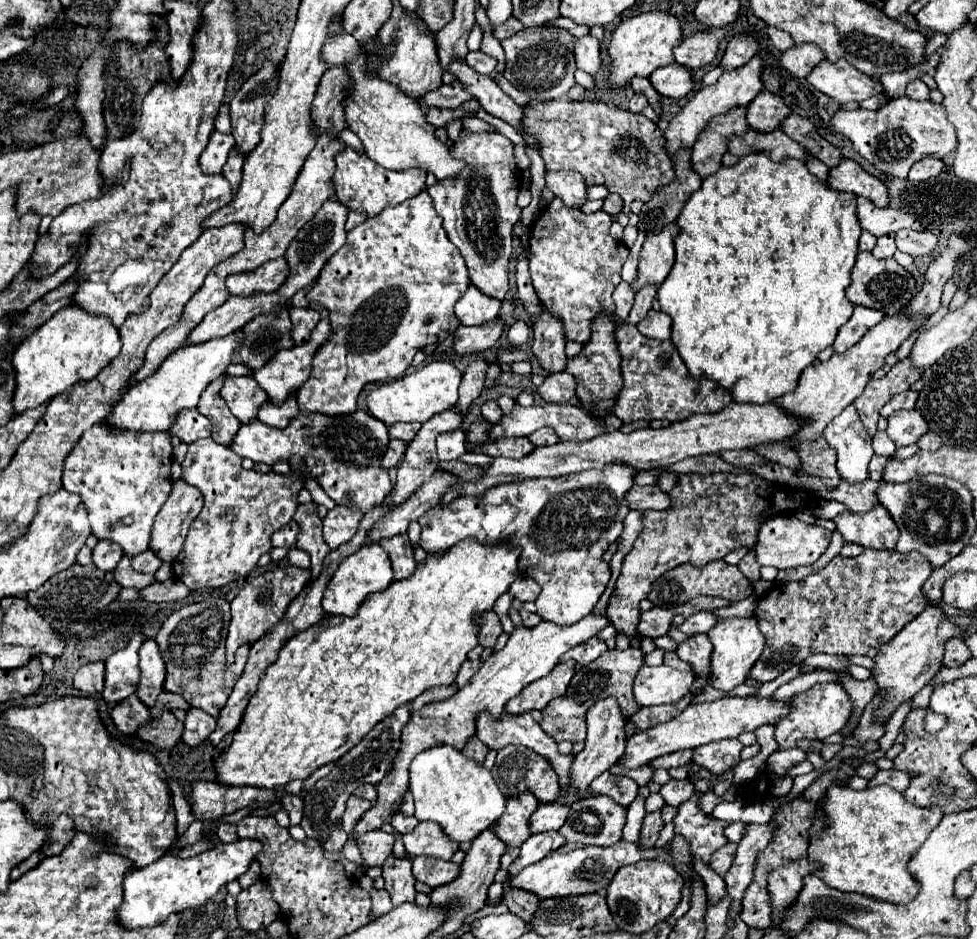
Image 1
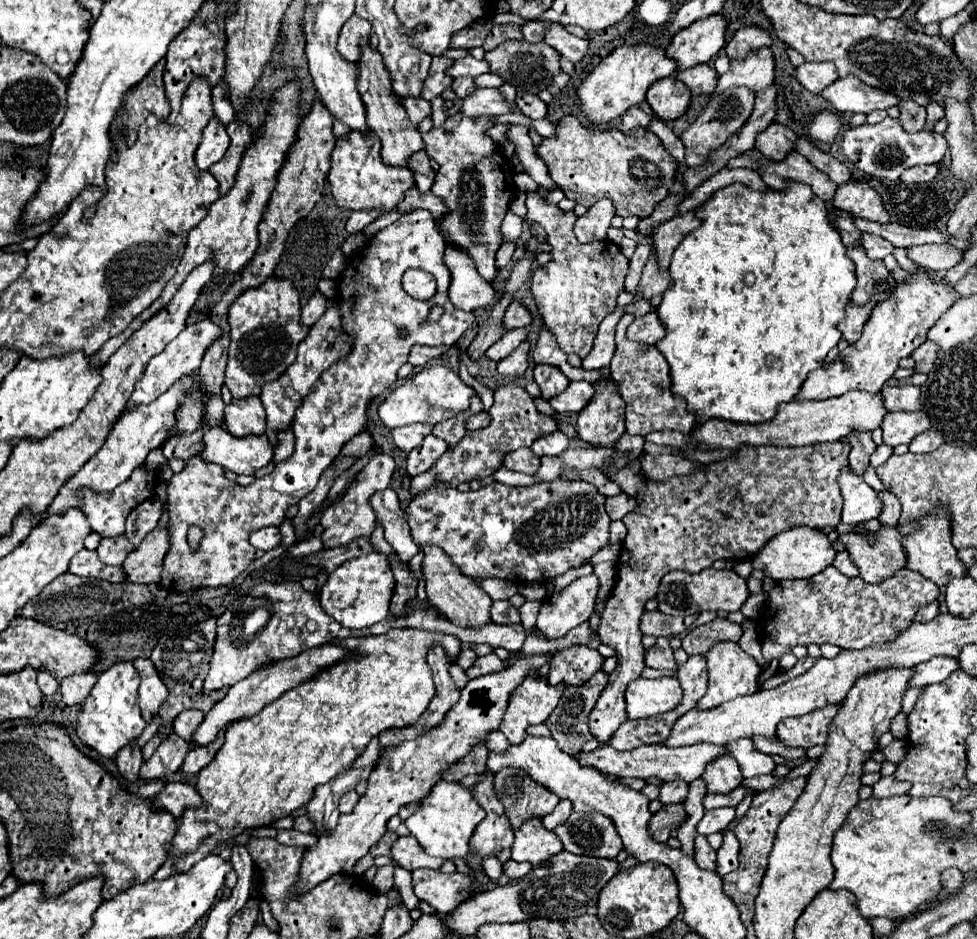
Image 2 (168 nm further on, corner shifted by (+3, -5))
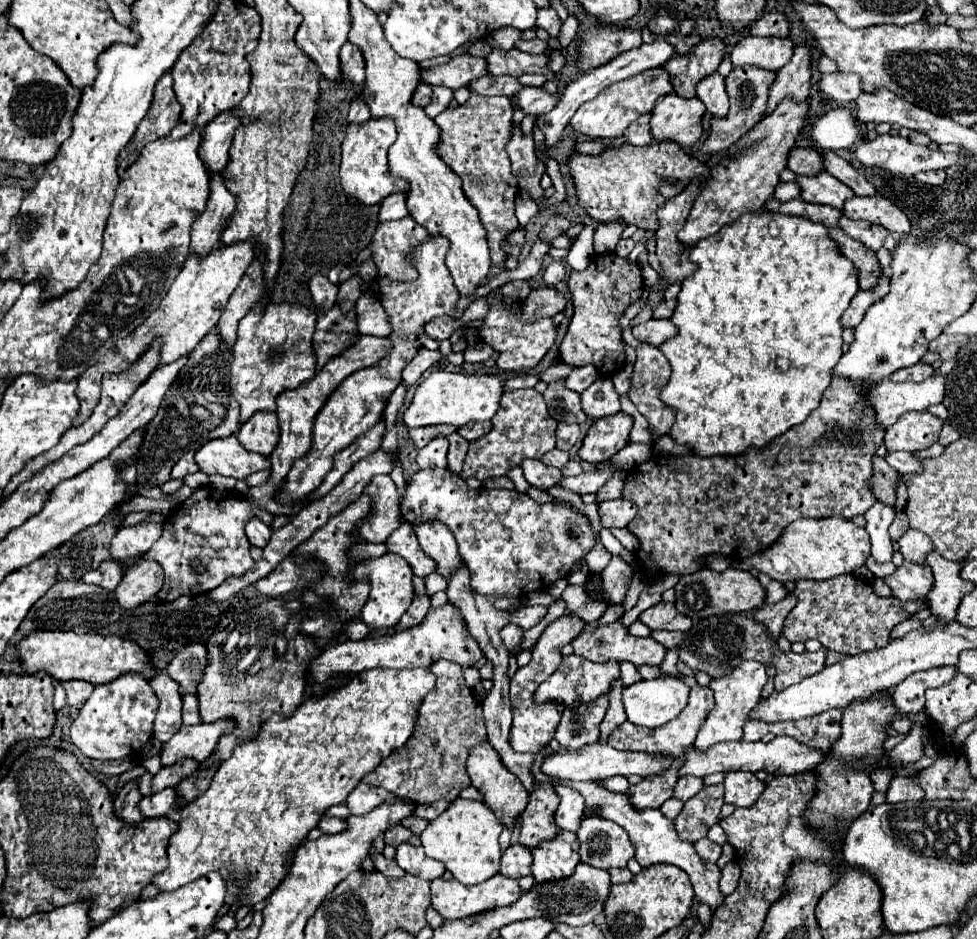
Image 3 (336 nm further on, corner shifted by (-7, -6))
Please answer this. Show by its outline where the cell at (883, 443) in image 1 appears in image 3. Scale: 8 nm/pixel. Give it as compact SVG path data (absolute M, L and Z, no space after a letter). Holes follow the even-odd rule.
M896 452L896 454L888 454L886 456L886 462L898 470L900 474L916 474L920 472L920 458L914 456L914 454L908 454L908 452Z

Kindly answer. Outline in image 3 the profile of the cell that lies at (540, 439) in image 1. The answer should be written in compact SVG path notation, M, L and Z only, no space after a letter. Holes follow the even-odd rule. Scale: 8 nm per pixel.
M554 448L554 450L550 450L550 452L546 452L542 458L540 458L544 464L548 464L548 466L556 466L556 468L562 468L568 460L570 460L570 456L568 456L568 452L562 452L562 450L558 450L558 448Z

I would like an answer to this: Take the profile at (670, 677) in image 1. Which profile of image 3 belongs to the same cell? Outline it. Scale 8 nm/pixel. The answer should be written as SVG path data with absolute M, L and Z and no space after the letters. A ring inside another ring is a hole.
M654 678L624 688L622 702L630 722L658 728L674 720L686 708L688 694L690 688L678 678Z

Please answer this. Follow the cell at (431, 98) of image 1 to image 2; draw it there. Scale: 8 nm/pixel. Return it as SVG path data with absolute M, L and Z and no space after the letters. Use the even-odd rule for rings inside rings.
M476 89L474 93L470 93L462 99L458 111L468 117L502 115L502 113L510 111L510 105L502 99L498 89Z

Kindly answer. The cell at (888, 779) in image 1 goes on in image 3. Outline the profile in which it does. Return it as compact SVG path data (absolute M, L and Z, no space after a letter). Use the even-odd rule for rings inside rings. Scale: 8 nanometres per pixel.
M894 776L890 782L890 788L886 792L886 800L890 804L898 804L898 802L906 802L906 800L922 800L922 798L924 798L924 790L920 788L916 778Z

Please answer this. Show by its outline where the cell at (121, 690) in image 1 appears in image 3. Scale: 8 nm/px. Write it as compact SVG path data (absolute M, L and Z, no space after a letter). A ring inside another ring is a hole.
M126 674L122 678L116 678L114 682L108 682L106 686L96 686L92 696L84 702L78 716L74 718L70 726L70 740L74 746L80 748L80 752L94 760L122 760L122 758L134 758L140 754L140 750L152 740L152 726L158 710L158 698L150 684L138 676L138 674Z

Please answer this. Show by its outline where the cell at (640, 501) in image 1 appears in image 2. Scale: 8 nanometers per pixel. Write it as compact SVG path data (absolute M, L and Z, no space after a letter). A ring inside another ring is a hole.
M620 493L620 495L616 495L616 497L608 497L608 499L606 499L606 509L608 509L608 515L610 515L612 521L622 519L622 517L628 515L630 511L634 511L636 507L638 507L636 499L630 497L630 495L626 495L626 493Z

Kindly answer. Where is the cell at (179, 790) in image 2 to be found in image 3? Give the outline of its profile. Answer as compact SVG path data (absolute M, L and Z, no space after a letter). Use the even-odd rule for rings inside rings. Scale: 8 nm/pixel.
M166 788L158 794L142 798L138 802L138 808L146 818L160 818L160 816L176 814L180 810L180 806L176 804L176 790L174 788Z

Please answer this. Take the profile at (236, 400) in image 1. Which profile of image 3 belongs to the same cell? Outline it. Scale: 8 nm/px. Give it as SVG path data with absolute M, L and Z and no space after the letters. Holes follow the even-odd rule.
M254 414L246 426L240 426L240 432L236 436L248 452L258 452L268 458L280 438L276 414Z

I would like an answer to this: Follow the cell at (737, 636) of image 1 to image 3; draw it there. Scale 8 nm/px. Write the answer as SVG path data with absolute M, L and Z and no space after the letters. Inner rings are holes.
M742 662L742 666L738 666L738 670L730 672L728 678L718 678L710 682L710 688L714 692L714 700L716 706L712 708L712 712L708 714L706 722L702 724L698 738L696 738L696 750L706 752L710 746L718 744L718 742L728 742L728 740L742 740L742 726L746 722L746 716L750 714L750 710L758 704L760 700L760 690L766 684L768 676L766 676L766 668L760 662Z

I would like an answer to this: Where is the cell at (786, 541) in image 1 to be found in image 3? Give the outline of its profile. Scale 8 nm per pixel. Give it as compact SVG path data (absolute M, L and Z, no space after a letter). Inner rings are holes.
M800 518L792 522L778 542L766 548L762 554L746 558L746 568L756 568L758 572L768 574L780 582L796 580L826 580L840 574L852 574L866 564L870 554L870 540L864 528L858 528L852 520L846 518Z

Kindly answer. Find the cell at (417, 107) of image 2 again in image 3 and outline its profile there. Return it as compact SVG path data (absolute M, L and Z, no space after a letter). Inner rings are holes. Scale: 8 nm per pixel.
M418 84L416 92L414 92L414 96L412 96L412 104L424 108L430 100L432 100L432 88L426 86L426 84Z

